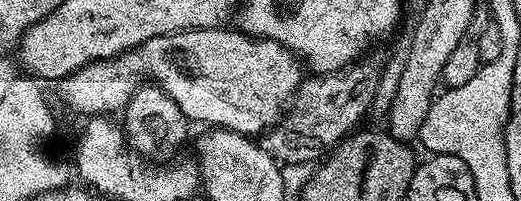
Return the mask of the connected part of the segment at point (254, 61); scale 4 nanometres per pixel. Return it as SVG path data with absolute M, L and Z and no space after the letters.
M213 28L211 30L179 30L173 34L163 34L162 36L154 36L150 40L146 40L141 46L136 46L132 50L126 50L119 54L116 58L103 58L97 62L91 62L82 67L81 70L75 70L72 74L65 75L64 78L59 79L58 86L60 86L60 98L72 110L77 110L83 116L112 116L123 111L124 107L128 105L128 101L134 96L135 92L145 80L151 79L157 86L161 86L169 96L174 100L174 104L178 104L178 108L182 108L182 112L188 117L189 123L196 124L196 122L204 123L210 128L219 128L222 130L233 130L245 136L260 136L265 130L271 130L277 122L280 121L285 110L288 109L292 97L295 96L296 90L299 89L302 81L302 62L297 55L288 50L282 44L278 44L269 38L253 38L252 35L241 32L239 29L224 30L228 28Z

